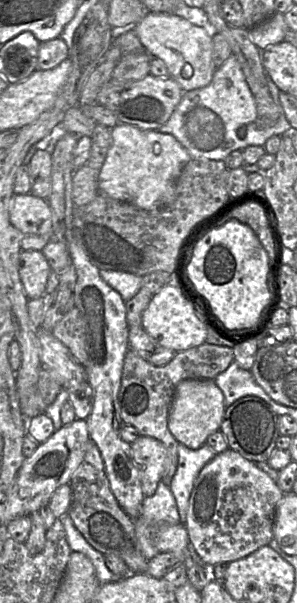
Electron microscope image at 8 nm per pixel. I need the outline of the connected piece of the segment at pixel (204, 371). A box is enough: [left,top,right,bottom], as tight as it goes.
[118,345,234,485]

